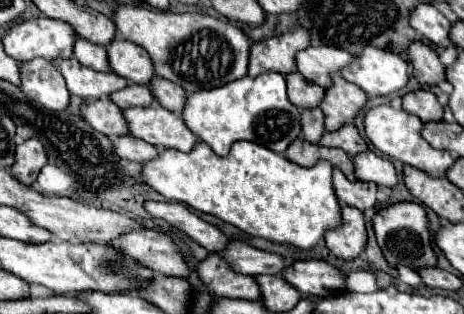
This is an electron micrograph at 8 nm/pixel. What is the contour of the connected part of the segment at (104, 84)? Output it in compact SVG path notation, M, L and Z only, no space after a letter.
M75 57L71 59L55 59L55 65L59 67L61 75L67 81L67 89L73 95L79 95L83 99L99 99L109 97L113 91L119 91L127 87L127 79L119 77L117 73L109 71L95 71L83 67Z

